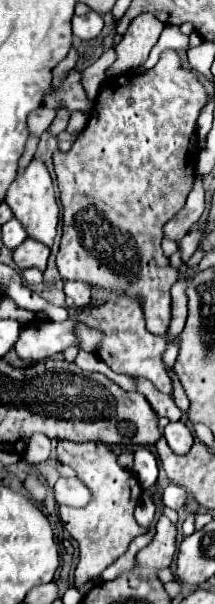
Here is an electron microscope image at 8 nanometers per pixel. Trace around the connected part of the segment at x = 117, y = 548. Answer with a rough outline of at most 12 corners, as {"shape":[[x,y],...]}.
{"shape":[[59,441],[57,461],[93,491],[59,507],[79,543],[75,583],[99,577],[147,533],[141,485],[101,441]]}

